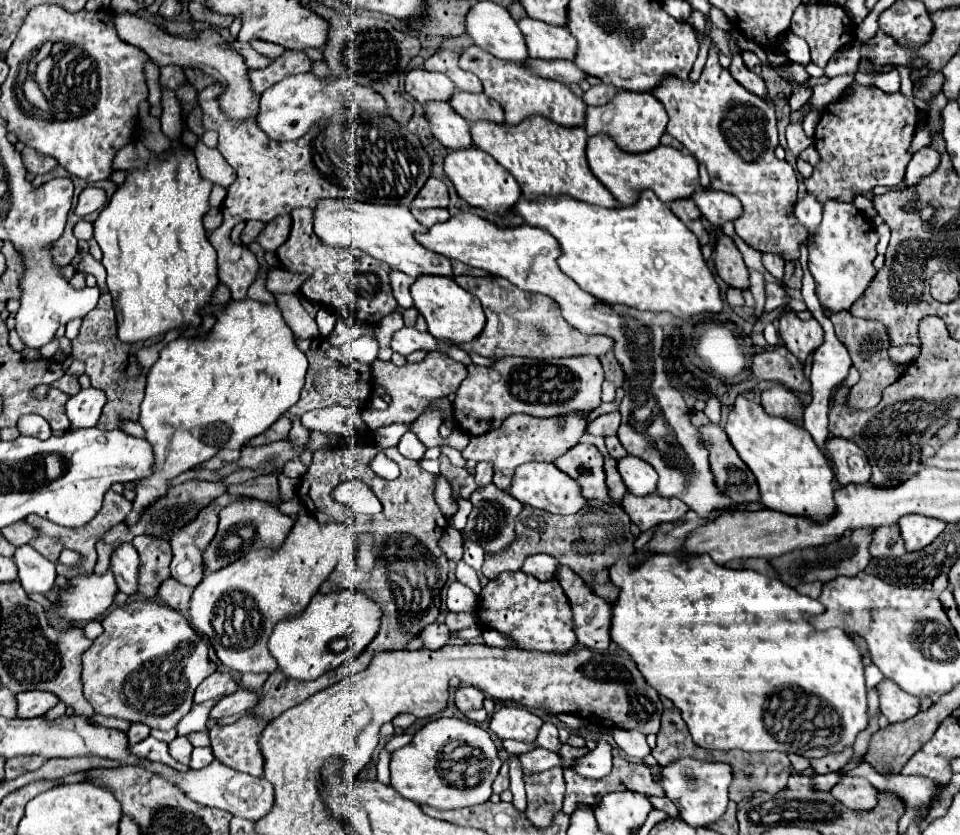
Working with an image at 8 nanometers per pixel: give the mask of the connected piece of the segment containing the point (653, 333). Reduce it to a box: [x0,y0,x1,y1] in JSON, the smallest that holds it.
[416,212,738,516]

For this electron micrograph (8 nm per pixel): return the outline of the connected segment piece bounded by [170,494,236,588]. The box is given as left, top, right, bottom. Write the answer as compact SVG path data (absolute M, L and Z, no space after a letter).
M222 494L218 496L216 500L212 500L198 516L196 520L192 520L190 524L184 524L182 528L178 528L172 538L170 538L170 544L172 544L172 552L174 552L174 558L172 558L172 564L170 564L170 570L172 570L172 578L178 580L180 584L186 584L186 586L198 586L202 576L204 576L204 562L202 562L202 554L204 550L208 548L208 544L212 542L212 538L216 536L216 524L218 524L218 512L222 508L226 508L228 504L232 504L236 500L236 496L228 496L228 494Z

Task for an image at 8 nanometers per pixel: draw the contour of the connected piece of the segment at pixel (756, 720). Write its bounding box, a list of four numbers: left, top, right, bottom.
[610,556,868,758]

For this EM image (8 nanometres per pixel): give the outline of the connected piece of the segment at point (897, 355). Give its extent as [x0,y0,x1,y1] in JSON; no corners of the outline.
[888,346,920,364]

